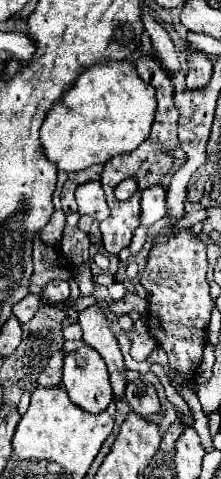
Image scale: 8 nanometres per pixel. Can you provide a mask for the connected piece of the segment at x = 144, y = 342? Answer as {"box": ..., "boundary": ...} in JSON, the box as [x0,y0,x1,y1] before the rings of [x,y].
{"box":[130,333,156,361],"boundary":[[[134,333],[134,339],[132,339],[132,349],[130,349],[130,355],[132,359],[136,361],[144,361],[152,351],[156,349],[156,341],[148,335],[138,335]]]}

